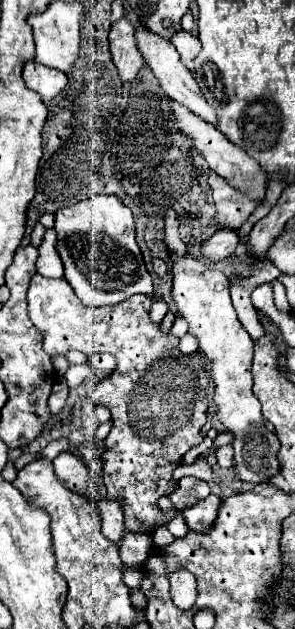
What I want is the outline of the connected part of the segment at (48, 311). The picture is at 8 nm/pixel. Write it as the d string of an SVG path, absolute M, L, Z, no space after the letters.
M33 275L27 299L29 317L33 325L45 333L43 349L51 357L65 355L71 349L77 349L85 355L111 353L117 357L117 369L107 379L103 379L91 395L95 405L105 405L111 411L113 421L113 429L105 439L107 449L103 453L103 481L107 487L107 499L119 499L123 505L125 531L153 533L153 529L157 529L155 521L159 517L157 501L177 487L177 481L173 479L175 467L181 463L183 455L191 447L203 441L201 427L207 421L209 409L209 375L205 357L199 351L191 355L181 353L179 337L163 333L161 325L149 319L151 297L147 295L133 295L117 305L87 307L73 293L71 285L65 279L47 279L41 275Z

